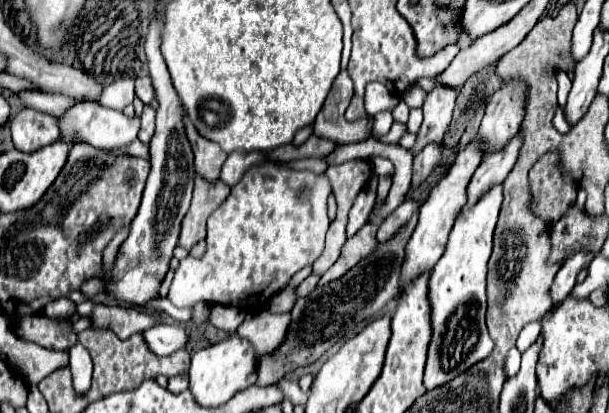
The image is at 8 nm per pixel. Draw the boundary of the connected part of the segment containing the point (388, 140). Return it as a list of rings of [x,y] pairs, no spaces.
[[[394,122],[392,128],[390,128],[390,132],[384,134],[380,140],[382,140],[384,144],[396,144],[396,142],[402,138],[402,134],[406,134],[406,124],[402,124],[402,122]]]

